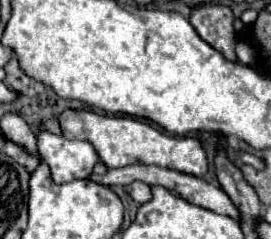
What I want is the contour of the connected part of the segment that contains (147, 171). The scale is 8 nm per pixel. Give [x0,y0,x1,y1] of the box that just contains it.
[89,165,237,219]

